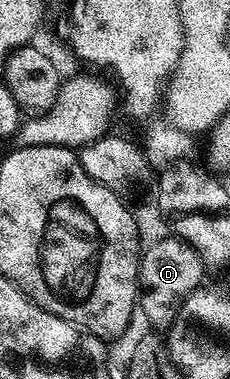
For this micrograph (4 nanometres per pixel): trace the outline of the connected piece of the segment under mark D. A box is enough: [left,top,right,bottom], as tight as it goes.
[138,237,206,328]

